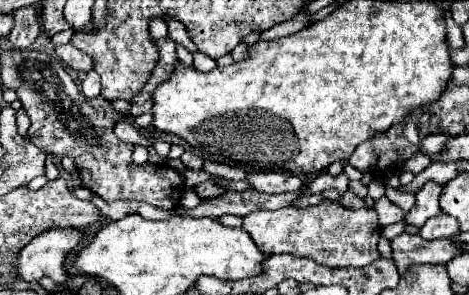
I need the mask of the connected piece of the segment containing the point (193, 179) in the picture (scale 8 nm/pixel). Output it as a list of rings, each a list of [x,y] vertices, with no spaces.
[[[185,169],[183,177],[185,177],[185,185],[187,185],[187,187],[195,187],[195,185],[199,185],[201,181],[207,181],[211,175],[205,173],[205,171],[191,171],[191,169]]]

